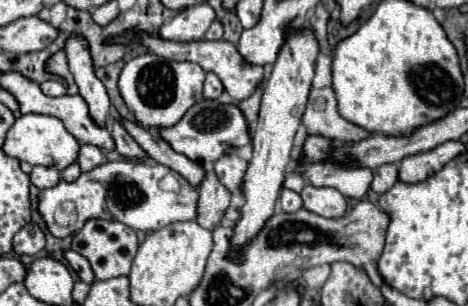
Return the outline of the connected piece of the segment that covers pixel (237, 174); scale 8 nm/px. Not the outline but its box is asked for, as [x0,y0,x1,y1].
[215,151,247,191]

